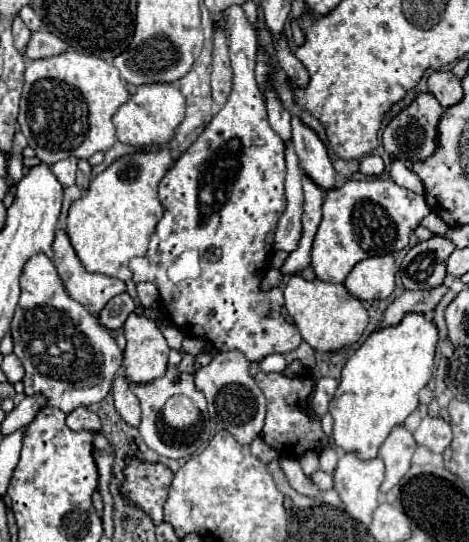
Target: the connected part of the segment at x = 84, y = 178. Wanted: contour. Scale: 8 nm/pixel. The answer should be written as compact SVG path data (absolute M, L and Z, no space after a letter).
M80 161L78 163L78 173L76 173L76 185L82 189L82 191L86 191L88 189L88 185L90 185L90 165L88 165L88 161Z

